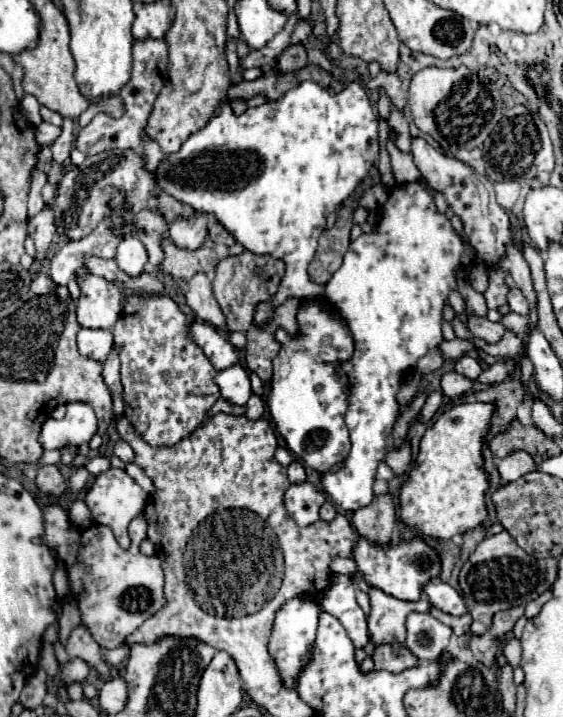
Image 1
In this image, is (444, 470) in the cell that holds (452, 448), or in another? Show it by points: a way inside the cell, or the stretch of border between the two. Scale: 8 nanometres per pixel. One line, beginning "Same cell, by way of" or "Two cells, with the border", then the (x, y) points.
Same cell, by way of (439, 471)

